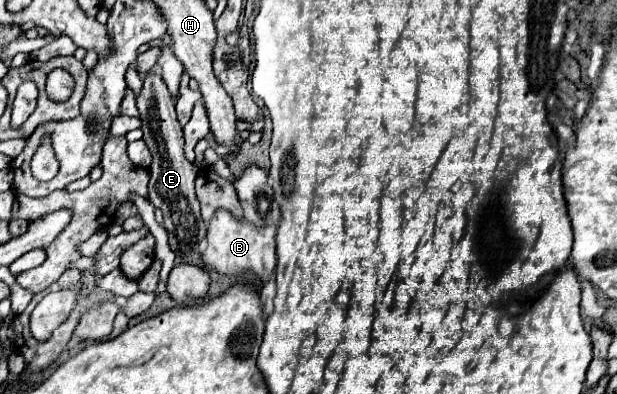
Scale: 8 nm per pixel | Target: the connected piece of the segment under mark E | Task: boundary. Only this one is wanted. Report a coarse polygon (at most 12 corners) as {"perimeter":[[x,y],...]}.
{"perimeter":[[156,71],[138,95],[154,157],[148,199],[182,259],[208,227],[174,101]]}

